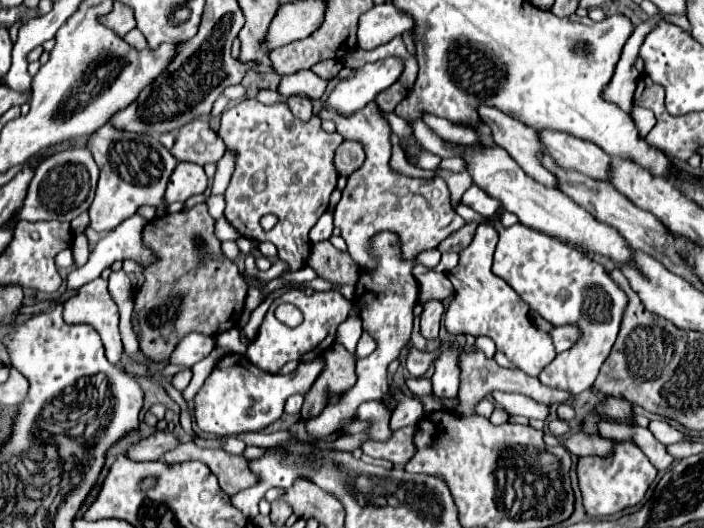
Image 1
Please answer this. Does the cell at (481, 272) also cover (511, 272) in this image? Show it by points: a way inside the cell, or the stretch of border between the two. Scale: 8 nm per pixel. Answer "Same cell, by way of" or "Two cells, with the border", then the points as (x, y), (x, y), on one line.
Two cells, with the border (477, 226), (490, 224), (490, 226), (496, 229), (498, 245), (494, 252), (493, 273), (505, 279), (532, 309), (532, 312)

